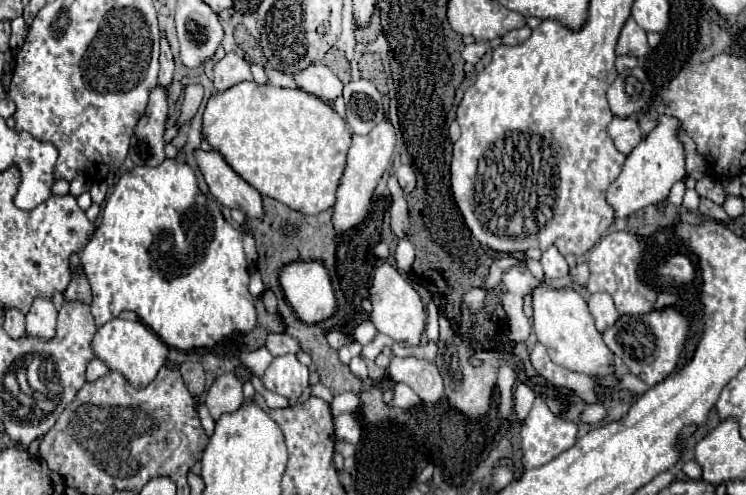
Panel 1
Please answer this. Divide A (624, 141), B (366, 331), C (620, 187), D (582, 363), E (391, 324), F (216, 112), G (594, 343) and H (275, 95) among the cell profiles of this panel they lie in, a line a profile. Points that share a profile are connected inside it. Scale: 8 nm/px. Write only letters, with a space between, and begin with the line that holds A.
A
B
C
D G
E
F H

